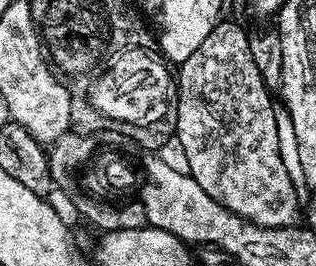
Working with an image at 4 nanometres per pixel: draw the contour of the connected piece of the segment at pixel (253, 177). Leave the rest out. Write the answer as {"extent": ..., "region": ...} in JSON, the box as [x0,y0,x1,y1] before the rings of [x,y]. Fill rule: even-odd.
{"extent":[174,20,298,228],"region":[[[221,20],[216,23],[214,29],[206,35],[201,45],[194,49],[193,53],[187,57],[186,61],[179,64],[176,71],[176,88],[174,91],[174,99],[176,95],[176,104],[174,110],[176,112],[176,131],[175,138],[178,139],[179,144],[182,145],[183,153],[186,155],[187,161],[187,174],[192,179],[198,182],[210,197],[218,201],[228,211],[233,212],[243,219],[248,219],[259,227],[266,228],[280,228],[295,226],[298,222],[298,189],[290,181],[289,173],[286,172],[286,165],[282,163],[280,142],[278,141],[278,127],[277,127],[277,114],[278,109],[274,107],[274,103],[270,97],[272,95],[270,88],[262,81],[262,75],[258,70],[258,65],[254,62],[253,54],[250,53],[250,35],[245,32],[238,24]]]}

